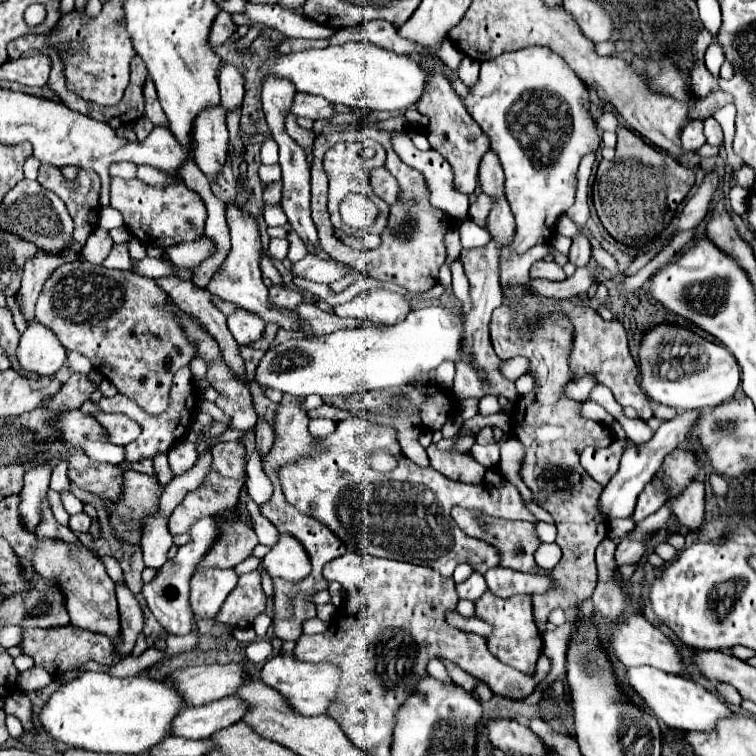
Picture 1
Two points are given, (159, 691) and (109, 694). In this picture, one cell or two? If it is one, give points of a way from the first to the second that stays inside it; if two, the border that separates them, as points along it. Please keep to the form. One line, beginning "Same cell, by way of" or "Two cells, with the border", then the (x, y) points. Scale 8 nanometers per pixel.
Same cell, by way of (134, 688)

